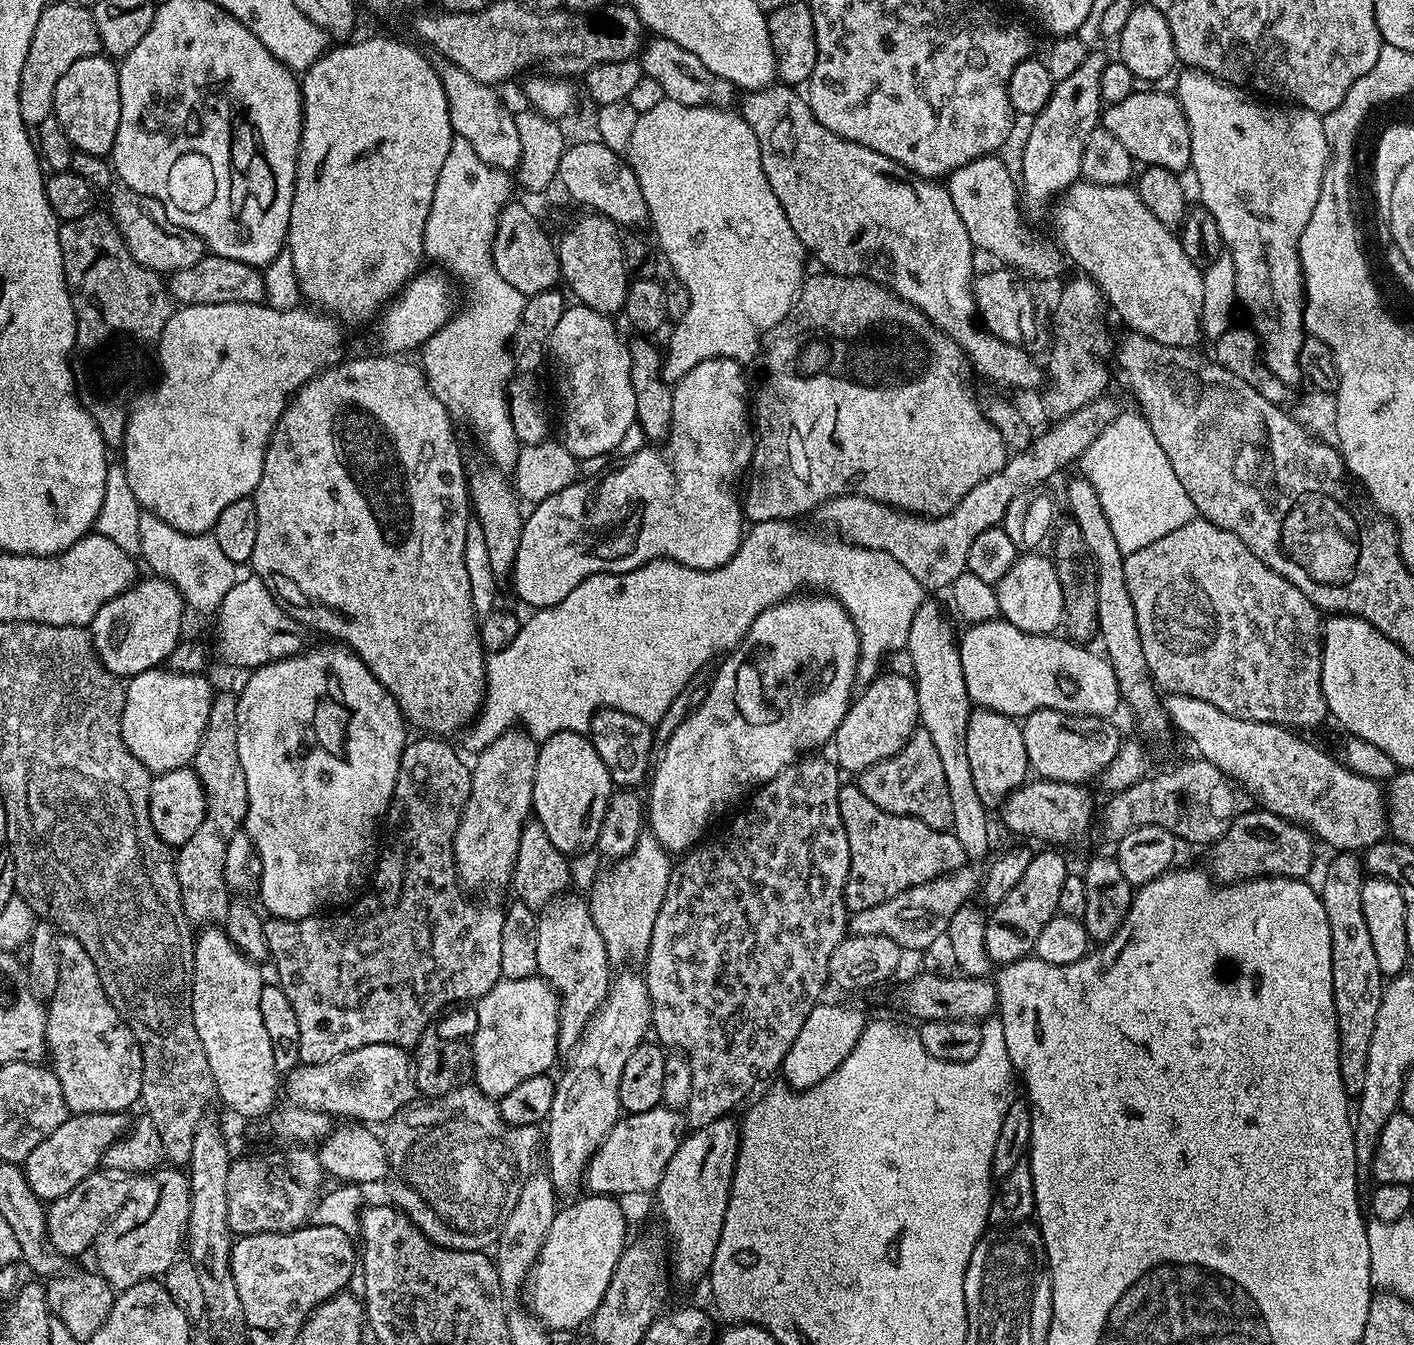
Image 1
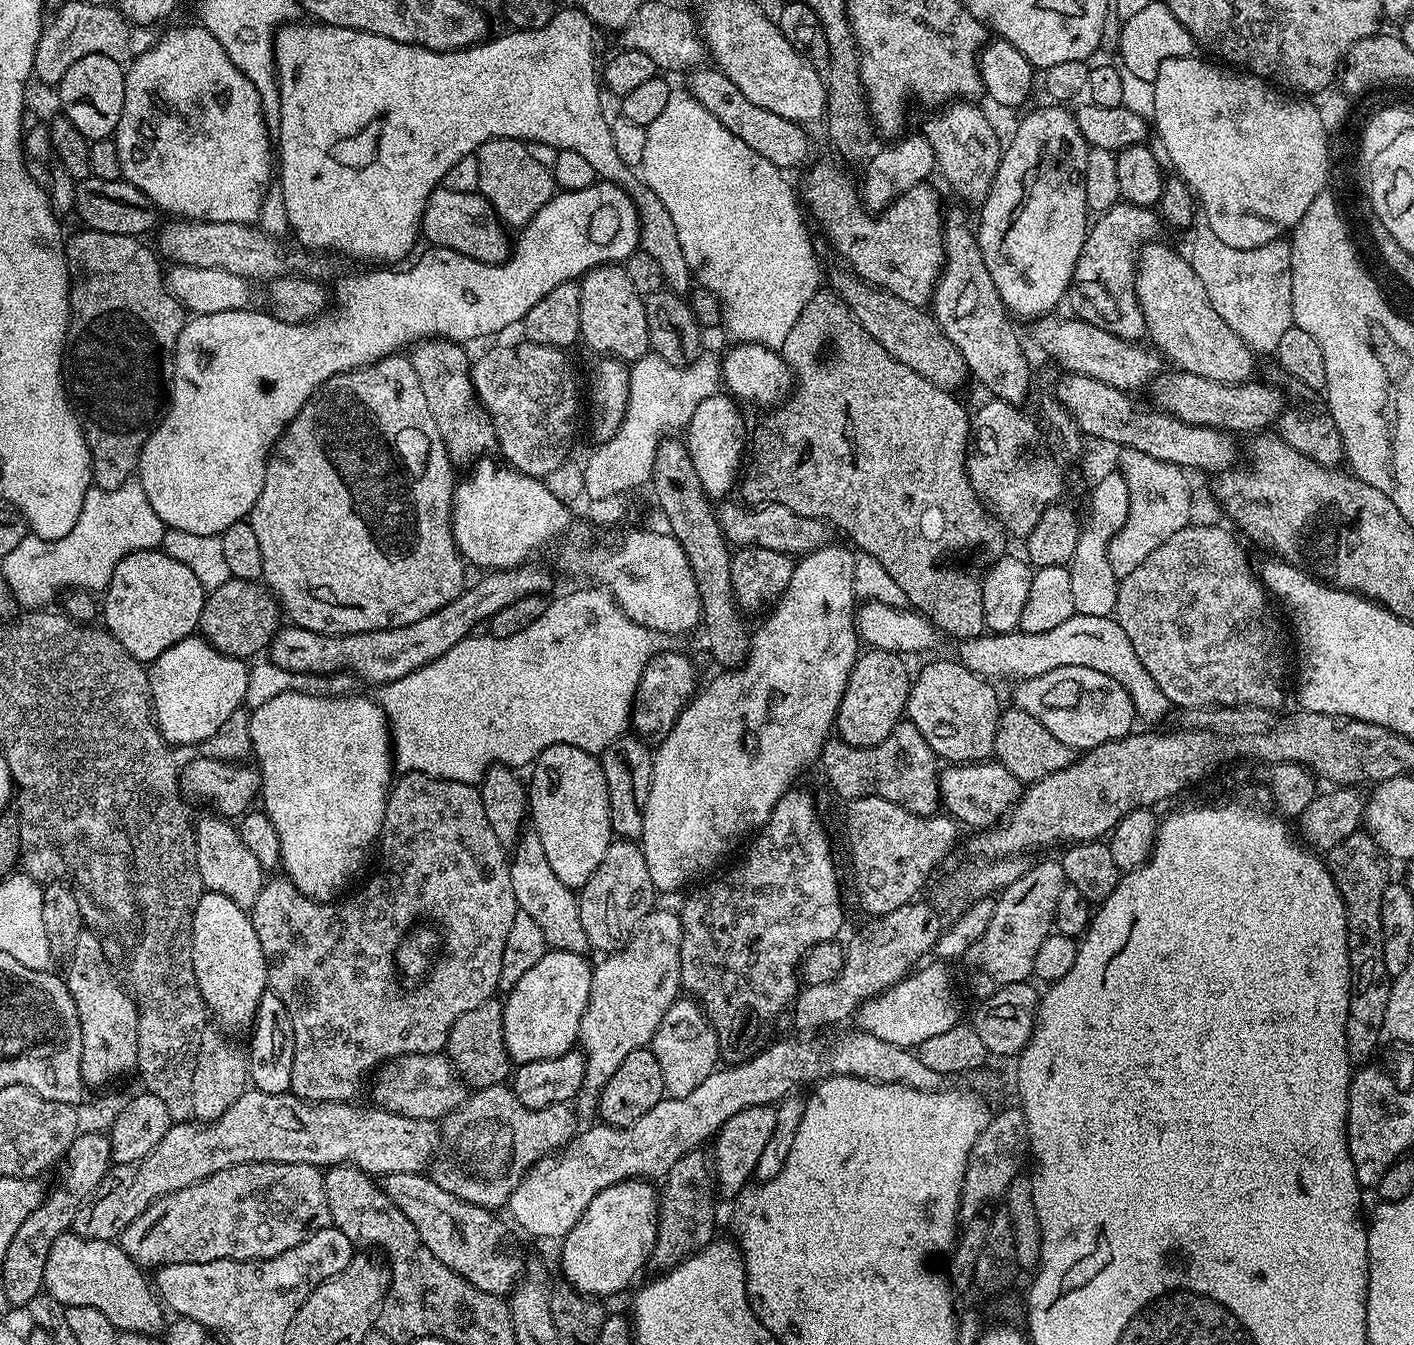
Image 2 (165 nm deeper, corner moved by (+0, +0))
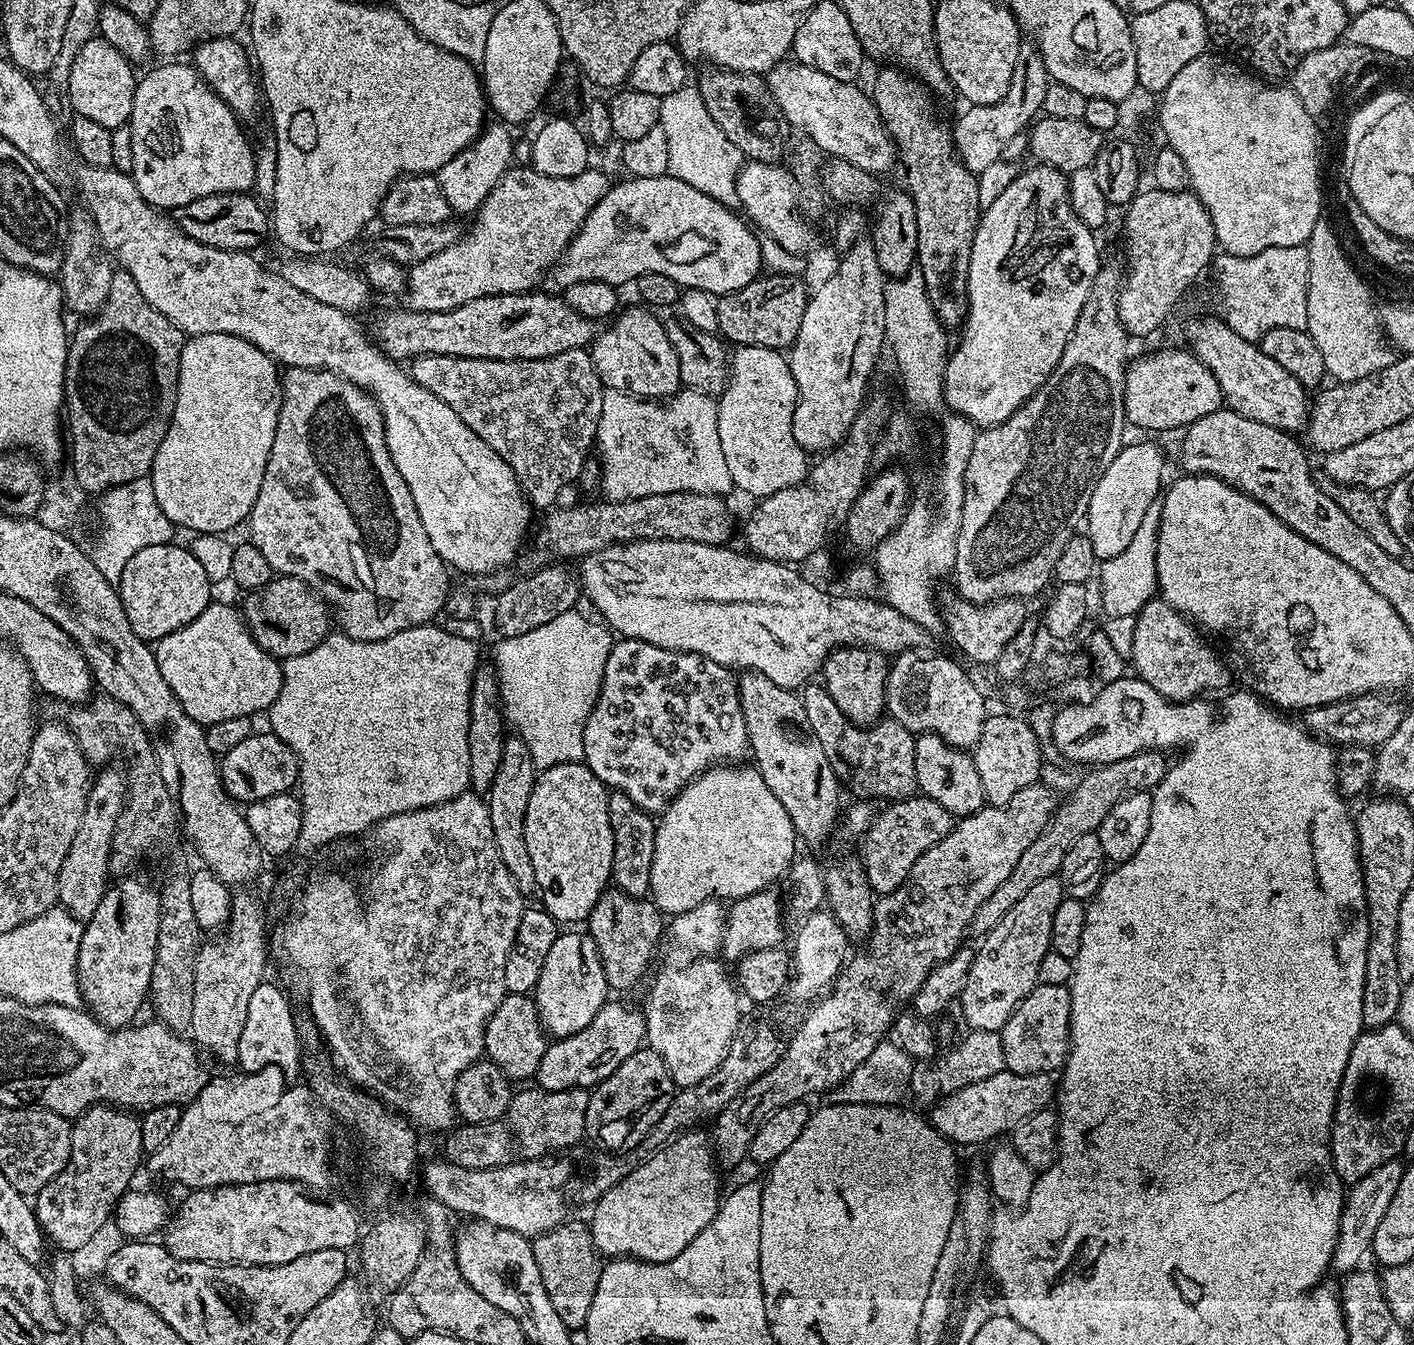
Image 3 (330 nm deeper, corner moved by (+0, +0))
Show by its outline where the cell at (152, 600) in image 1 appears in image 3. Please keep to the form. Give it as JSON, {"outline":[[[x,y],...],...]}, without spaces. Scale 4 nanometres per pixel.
{"outline":[[[177,544],[146,546],[134,554],[122,570],[118,583],[120,601],[126,610],[130,630],[146,642],[166,638],[166,634],[174,634],[174,630],[194,622],[214,600],[214,583],[202,570],[201,563],[187,547],[179,548]]]}

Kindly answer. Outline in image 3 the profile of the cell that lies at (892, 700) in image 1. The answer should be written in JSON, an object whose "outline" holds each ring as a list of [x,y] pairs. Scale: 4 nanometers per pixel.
{"outline":[[[838,648],[829,653],[824,661],[822,683],[830,698],[834,698],[834,706],[842,710],[851,724],[871,726],[886,712],[889,667],[885,653],[876,652],[873,648]]]}

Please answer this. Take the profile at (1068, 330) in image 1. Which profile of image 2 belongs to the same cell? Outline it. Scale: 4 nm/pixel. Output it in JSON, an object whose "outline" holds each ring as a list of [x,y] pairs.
{"outline":[[[1127,202],[1116,204],[1110,210],[1099,213],[1091,221],[1088,237],[1082,246],[1082,254],[1078,254],[1072,280],[1068,283],[1066,304],[1072,307],[1071,315],[1075,319],[1106,326],[1110,334],[1123,340],[1140,342],[1145,339],[1146,318],[1136,297],[1136,266],[1141,248],[1153,243],[1159,237],[1156,235],[1159,234],[1160,228],[1162,229],[1162,221],[1152,208],[1143,208]]]}

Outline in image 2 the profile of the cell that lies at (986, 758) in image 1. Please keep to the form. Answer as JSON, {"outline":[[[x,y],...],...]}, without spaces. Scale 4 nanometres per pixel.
{"outline":[[[959,659],[936,660],[928,664],[920,673],[915,673],[908,689],[908,707],[906,709],[907,719],[911,720],[914,726],[926,738],[928,745],[936,751],[941,761],[952,764],[974,764],[984,762],[995,753],[996,731],[1000,721],[1002,703],[996,697],[996,692],[991,683],[983,676],[974,674],[968,667],[961,664]]]}

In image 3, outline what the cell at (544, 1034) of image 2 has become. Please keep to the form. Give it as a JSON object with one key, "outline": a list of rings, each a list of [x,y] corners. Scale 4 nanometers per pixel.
{"outline":[[[564,930],[559,933],[546,954],[546,963],[534,989],[534,999],[540,1024],[549,1037],[559,1038],[578,1034],[578,1030],[594,1022],[594,1014],[609,999],[610,989],[602,962],[591,936],[580,930]]]}

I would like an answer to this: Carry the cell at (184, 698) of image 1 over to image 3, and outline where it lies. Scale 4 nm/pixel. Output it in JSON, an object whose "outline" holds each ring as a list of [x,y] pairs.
{"outline":[[[209,604],[194,622],[155,641],[154,651],[162,678],[166,678],[174,698],[182,702],[182,710],[205,726],[226,722],[226,718],[252,718],[255,712],[267,713],[274,698],[278,698],[278,690],[282,690],[281,661],[254,642],[243,615],[228,604]]]}

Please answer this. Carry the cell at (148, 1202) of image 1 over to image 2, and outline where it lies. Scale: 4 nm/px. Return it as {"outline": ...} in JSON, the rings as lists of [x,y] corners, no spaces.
{"outline":[[[239,1164],[218,1174],[210,1174],[197,1184],[155,1200],[118,1238],[124,1253],[145,1270],[168,1264],[201,1264],[215,1260],[269,1260],[286,1250],[294,1250],[318,1230],[332,1224],[326,1202],[324,1172],[309,1164]]]}

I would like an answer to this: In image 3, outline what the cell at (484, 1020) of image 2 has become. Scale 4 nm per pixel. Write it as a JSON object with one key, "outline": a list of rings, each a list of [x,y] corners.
{"outline":[[[508,992],[486,1022],[484,1056],[493,1064],[497,1064],[509,1081],[531,1081],[538,1070],[538,1062],[542,1062],[542,1054],[546,1054],[549,1043],[549,1037],[538,1018],[535,999],[531,995]]]}

